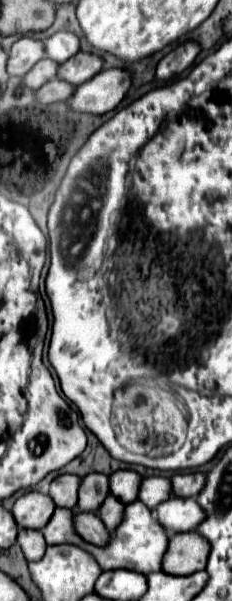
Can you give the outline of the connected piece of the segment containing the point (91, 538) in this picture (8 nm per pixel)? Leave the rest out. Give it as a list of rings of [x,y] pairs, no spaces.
[[[75,511],[73,513],[73,525],[75,531],[93,545],[105,545],[105,541],[109,541],[109,531],[105,529],[103,521],[99,519],[97,513],[83,513],[83,511]]]

